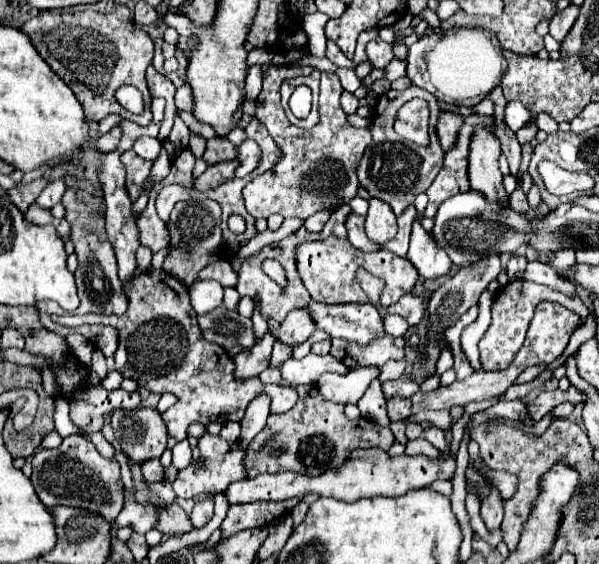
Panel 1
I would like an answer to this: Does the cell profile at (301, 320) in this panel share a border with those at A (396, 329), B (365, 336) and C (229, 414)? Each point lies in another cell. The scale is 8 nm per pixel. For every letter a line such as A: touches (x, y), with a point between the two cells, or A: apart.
A: apart
B: touches (311, 317)
C: apart

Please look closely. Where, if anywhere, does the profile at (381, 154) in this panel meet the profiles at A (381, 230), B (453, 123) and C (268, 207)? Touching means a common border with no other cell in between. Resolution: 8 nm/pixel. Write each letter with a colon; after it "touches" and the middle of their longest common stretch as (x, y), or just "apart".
A: touches (387, 203)
B: touches (437, 134)
C: touches (362, 155)

